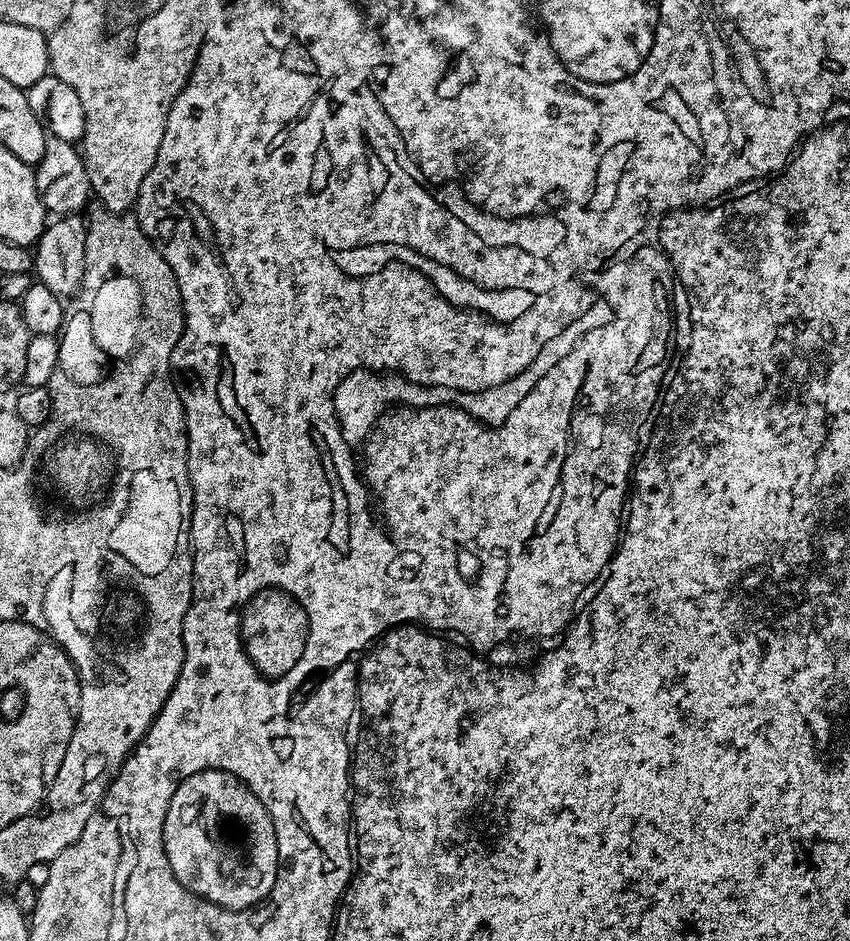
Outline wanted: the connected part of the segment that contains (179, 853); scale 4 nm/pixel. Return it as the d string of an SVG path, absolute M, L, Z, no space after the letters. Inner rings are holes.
M206 768L197 770L193 776L185 776L180 783L172 789L172 797L166 802L163 809L162 819L164 822L164 849L166 850L166 858L170 862L170 870L172 877L176 882L184 888L184 891L193 897L201 900L209 900L210 903L216 904L220 908L228 908L232 912L241 912L243 908L257 907L261 902L268 899L266 890L271 890L276 881L278 874L278 866L280 859L278 858L278 838L274 830L274 822L270 818L270 814L266 810L266 806L262 806L262 802L252 793L251 787L245 784L243 779L234 774L230 774L223 768ZM220 814L234 814L238 818L242 818L250 830L252 830L252 838L254 838L254 866L258 868L258 878L254 876L254 884L230 884L232 878L224 876L218 878L218 842L214 838L214 828L220 820Z

